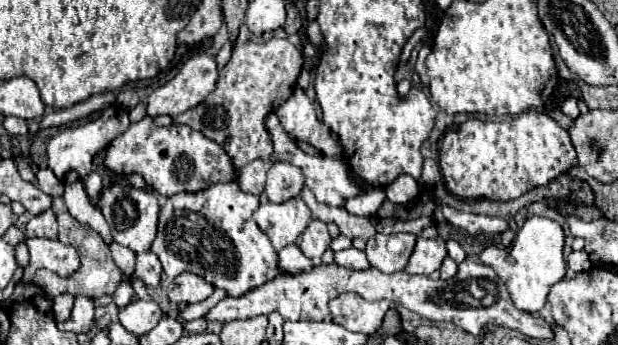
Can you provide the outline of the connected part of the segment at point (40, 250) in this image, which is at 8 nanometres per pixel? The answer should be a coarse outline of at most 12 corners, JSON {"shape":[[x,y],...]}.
{"shape":[[27,239],[31,263],[23,281],[41,267],[69,277],[79,269],[73,245]]}

